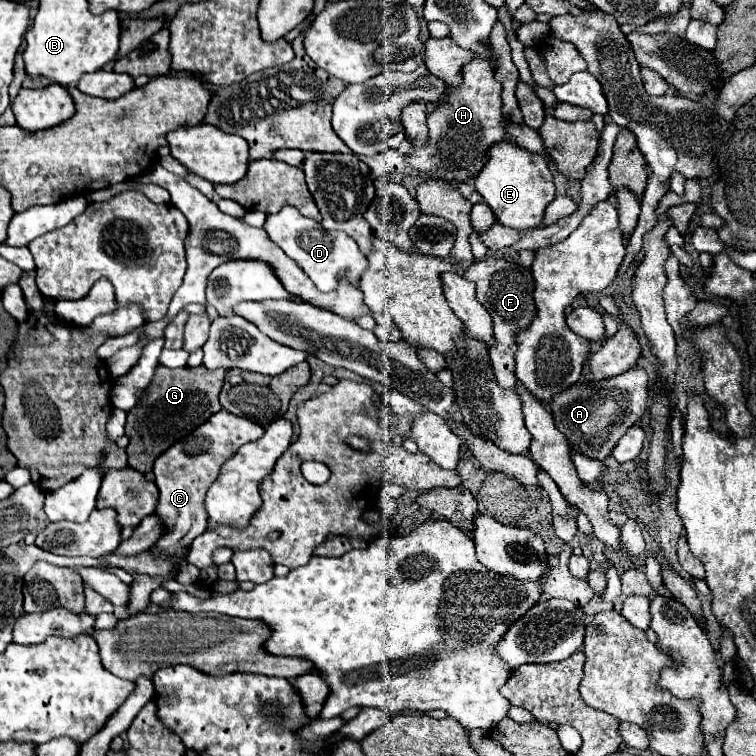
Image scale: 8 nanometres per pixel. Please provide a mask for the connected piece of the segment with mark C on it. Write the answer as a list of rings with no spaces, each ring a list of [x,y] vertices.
[[[219,411],[211,415],[207,423],[197,427],[187,439],[171,445],[159,459],[153,463],[155,473],[155,485],[159,489],[159,503],[155,513],[165,523],[165,535],[159,539],[159,547],[165,551],[175,551],[179,555],[179,561],[183,561],[189,553],[189,549],[183,553],[183,547],[189,547],[191,541],[201,535],[207,529],[207,511],[203,505],[203,497],[215,477],[219,475],[219,467],[247,441],[257,441],[263,435],[263,427],[257,423],[251,423],[249,419],[237,417],[227,411]]]

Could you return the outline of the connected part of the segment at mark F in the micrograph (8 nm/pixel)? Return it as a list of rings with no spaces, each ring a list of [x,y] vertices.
[[[483,259],[475,261],[463,277],[477,285],[477,301],[493,317],[497,341],[495,347],[489,349],[493,375],[501,387],[515,389],[515,331],[519,331],[519,327],[527,327],[527,323],[531,323],[531,315],[535,315],[535,305],[531,299],[531,287],[535,287],[535,283],[531,283],[531,271],[511,263],[509,259]]]

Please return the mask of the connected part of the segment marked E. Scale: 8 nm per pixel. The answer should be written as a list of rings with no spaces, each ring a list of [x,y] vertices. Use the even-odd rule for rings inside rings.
[[[497,143],[491,147],[487,167],[479,173],[475,187],[495,213],[497,221],[517,231],[539,227],[543,223],[545,207],[555,199],[555,185],[547,159],[543,159],[543,155],[531,155],[527,149],[513,143]]]

